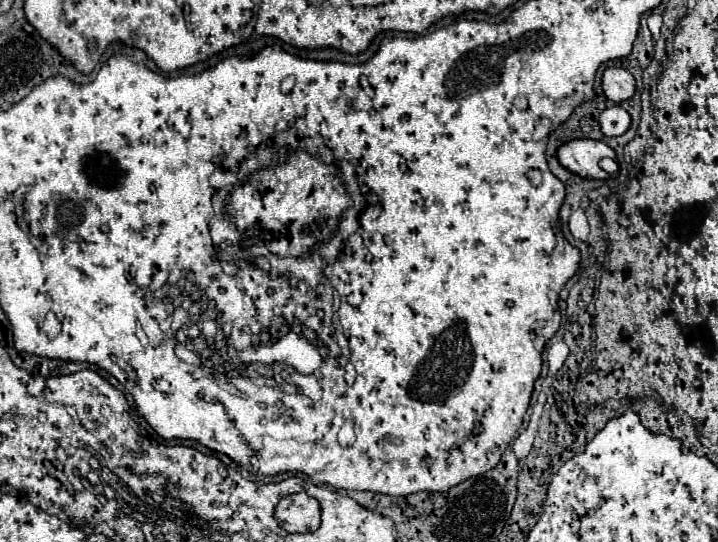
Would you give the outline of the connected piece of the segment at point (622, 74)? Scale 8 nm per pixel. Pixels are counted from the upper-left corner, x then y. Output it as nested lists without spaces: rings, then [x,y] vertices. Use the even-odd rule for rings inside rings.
[[[605,69],[603,73],[603,91],[605,97],[621,103],[625,99],[631,99],[635,93],[635,79],[627,69]]]

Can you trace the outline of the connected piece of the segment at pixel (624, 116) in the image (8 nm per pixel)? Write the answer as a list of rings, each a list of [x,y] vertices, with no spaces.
[[[611,105],[599,115],[599,125],[605,137],[617,137],[629,129],[631,115],[621,105]]]

